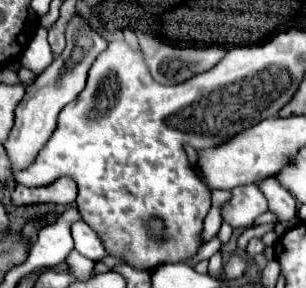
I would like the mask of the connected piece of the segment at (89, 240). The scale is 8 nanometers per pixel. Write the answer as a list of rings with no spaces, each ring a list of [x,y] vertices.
[[[85,220],[73,222],[73,226],[71,226],[71,236],[73,236],[75,248],[77,248],[83,256],[87,256],[89,260],[101,262],[103,258],[109,256],[103,238],[101,238],[99,232],[95,232]]]

